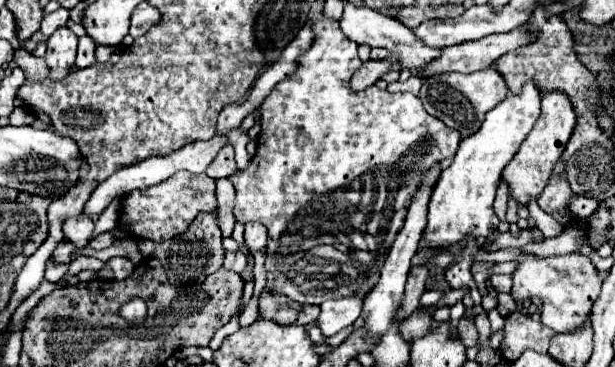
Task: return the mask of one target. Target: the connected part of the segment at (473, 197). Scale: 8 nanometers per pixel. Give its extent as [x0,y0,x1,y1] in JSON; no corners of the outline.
[424,80,540,248]

